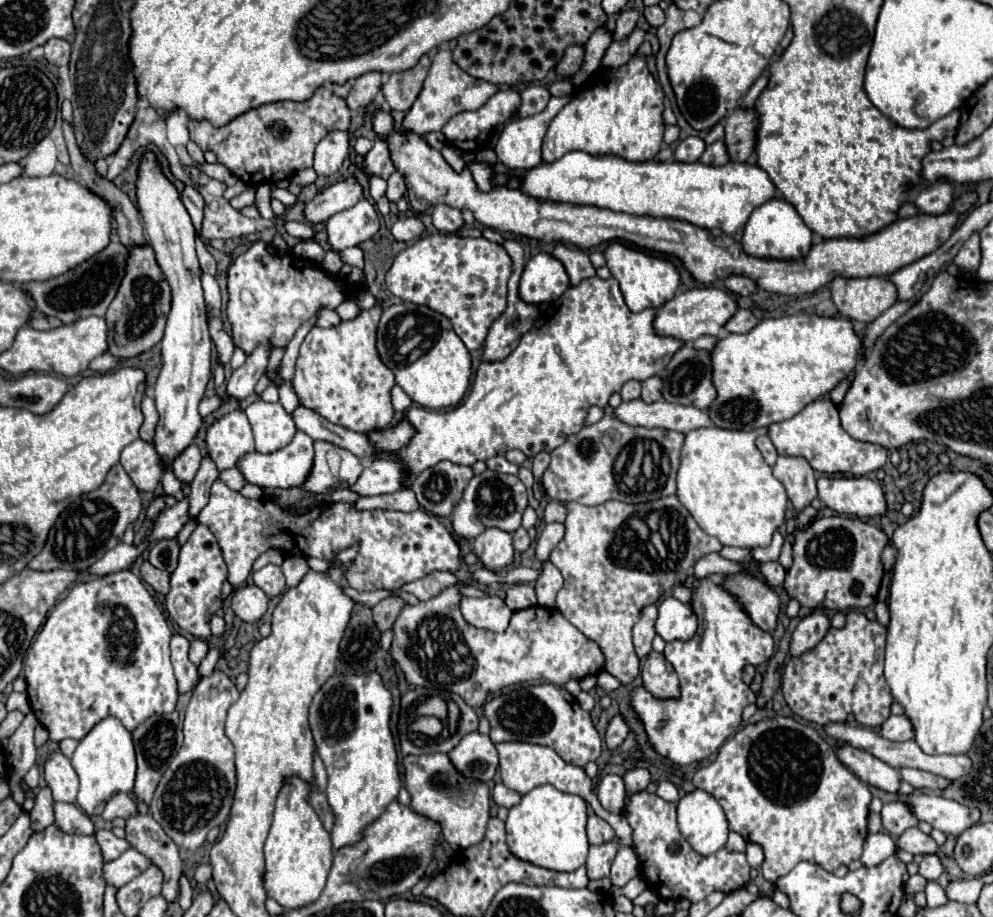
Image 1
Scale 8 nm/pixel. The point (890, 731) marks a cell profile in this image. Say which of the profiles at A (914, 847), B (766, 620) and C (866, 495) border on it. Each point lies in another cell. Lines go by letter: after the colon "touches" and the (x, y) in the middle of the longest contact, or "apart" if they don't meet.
A: apart
B: apart
C: apart

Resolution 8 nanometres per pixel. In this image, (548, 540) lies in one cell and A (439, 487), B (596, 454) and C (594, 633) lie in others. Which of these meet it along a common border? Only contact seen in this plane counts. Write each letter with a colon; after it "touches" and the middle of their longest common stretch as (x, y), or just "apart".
A: apart
B: apart
C: touches (559, 541)

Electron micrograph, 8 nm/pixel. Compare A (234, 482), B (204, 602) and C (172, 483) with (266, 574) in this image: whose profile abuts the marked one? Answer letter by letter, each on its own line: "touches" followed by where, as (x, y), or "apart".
A: apart
B: apart
C: apart

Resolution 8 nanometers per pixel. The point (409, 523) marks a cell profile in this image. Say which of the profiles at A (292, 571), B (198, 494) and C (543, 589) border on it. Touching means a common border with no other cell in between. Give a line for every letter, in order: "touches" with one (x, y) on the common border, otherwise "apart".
A: touches (295, 555)
B: touches (209, 498)
C: apart

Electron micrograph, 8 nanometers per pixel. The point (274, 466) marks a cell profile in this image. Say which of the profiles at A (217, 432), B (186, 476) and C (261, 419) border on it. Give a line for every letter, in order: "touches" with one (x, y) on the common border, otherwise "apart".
A: touches (242, 456)
B: apart
C: touches (278, 448)

